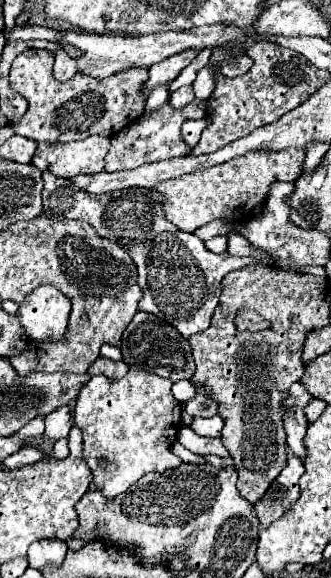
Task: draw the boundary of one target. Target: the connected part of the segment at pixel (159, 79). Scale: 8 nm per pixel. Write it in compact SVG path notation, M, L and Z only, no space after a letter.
M184 50L184 52L180 52L180 54L172 56L172 58L162 60L160 64L154 64L154 66L148 70L150 76L148 76L148 80L146 80L146 84L144 84L144 90L142 90L144 98L148 98L148 94L150 94L156 86L160 86L160 84L170 84L170 82L196 58L198 52L200 52L200 50Z

